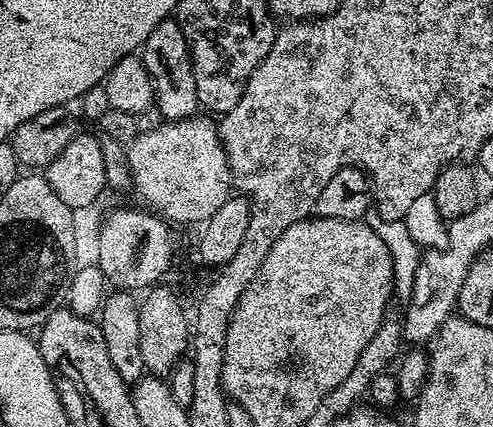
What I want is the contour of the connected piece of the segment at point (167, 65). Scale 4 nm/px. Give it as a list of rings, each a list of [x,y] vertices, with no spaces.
[[[176,17],[164,18],[139,51],[141,63],[147,68],[149,78],[153,82],[153,100],[156,113],[161,113],[162,119],[178,122],[181,118],[191,118],[198,113],[199,103],[195,92],[195,72],[193,61],[189,55],[189,45],[183,36],[183,28]]]

